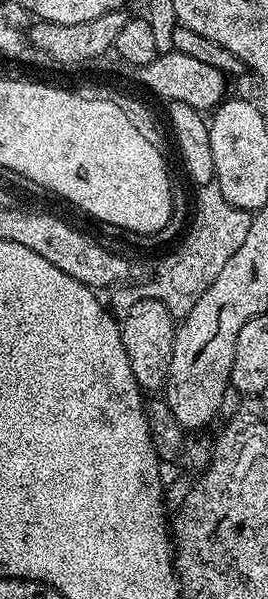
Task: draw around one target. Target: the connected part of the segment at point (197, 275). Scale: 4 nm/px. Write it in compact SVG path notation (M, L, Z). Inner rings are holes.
M214 183L201 185L195 192L196 218L193 219L184 242L179 242L175 246L178 257L184 259L184 281L155 281L149 276L145 280L145 285L129 284L127 287L113 288L111 290L113 310L124 311L140 298L152 297L155 301L161 301L171 311L173 318L183 319L192 310L194 303L202 299L210 283L218 279L222 267L226 267L226 263L230 260L230 255L234 255L234 251L242 247L242 242L246 240L246 231L250 231L252 222L249 210L234 207ZM128 287L129 289L124 289Z

